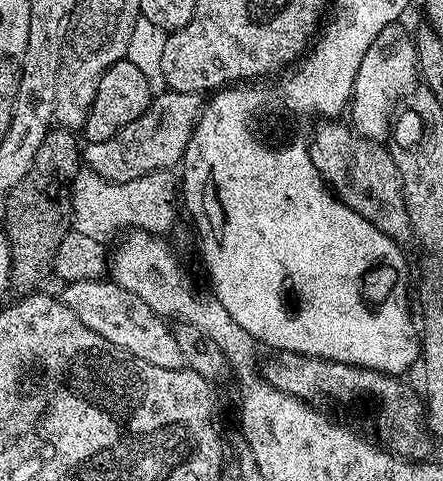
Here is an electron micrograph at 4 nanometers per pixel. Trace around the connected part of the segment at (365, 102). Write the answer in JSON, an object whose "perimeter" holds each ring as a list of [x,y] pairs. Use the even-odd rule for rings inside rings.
{"perimeter":[[[397,23],[386,27],[370,43],[370,51],[362,55],[362,67],[358,67],[356,82],[352,85],[350,102],[350,125],[359,136],[377,143],[383,142],[388,133],[388,124],[392,121],[392,112],[396,104],[403,102],[417,88],[418,66],[416,63],[415,40]]]}

